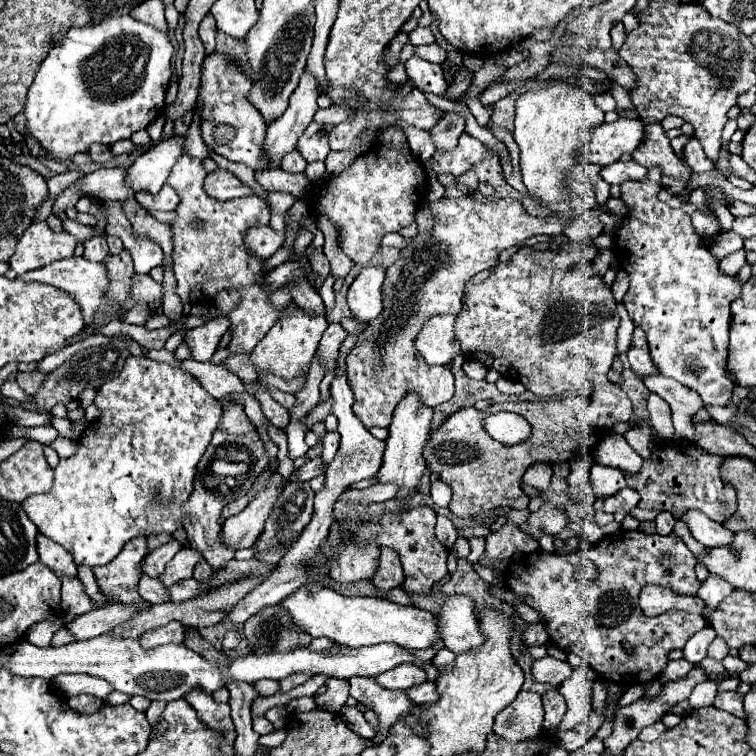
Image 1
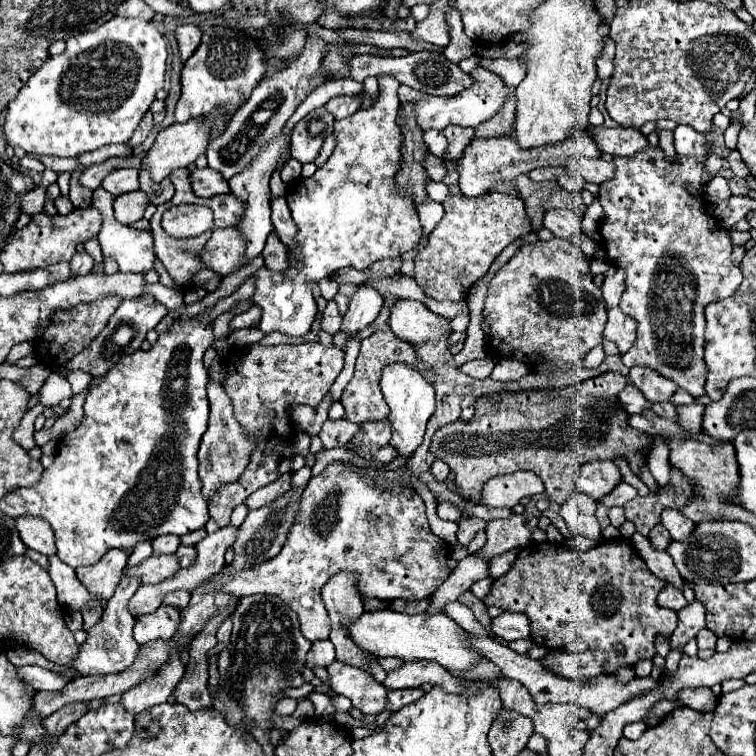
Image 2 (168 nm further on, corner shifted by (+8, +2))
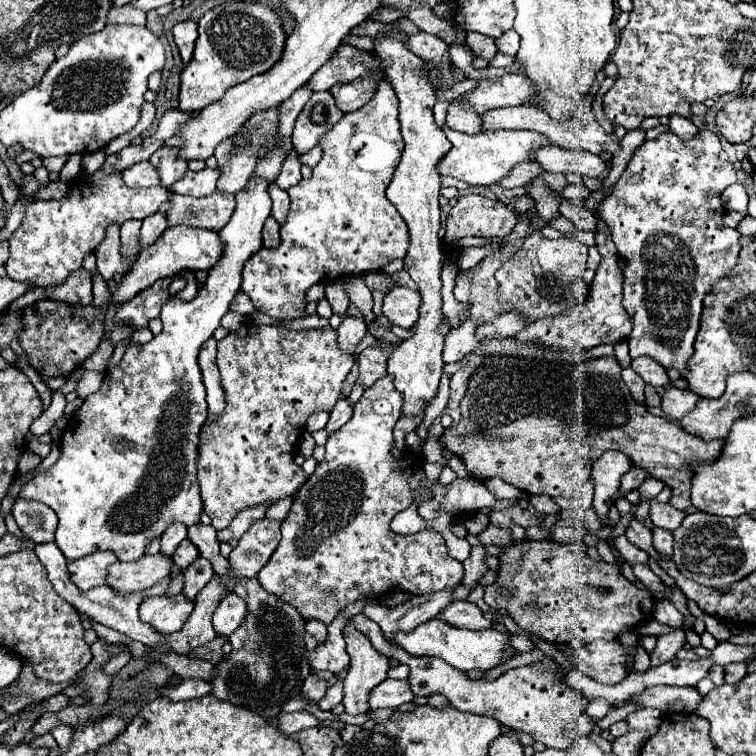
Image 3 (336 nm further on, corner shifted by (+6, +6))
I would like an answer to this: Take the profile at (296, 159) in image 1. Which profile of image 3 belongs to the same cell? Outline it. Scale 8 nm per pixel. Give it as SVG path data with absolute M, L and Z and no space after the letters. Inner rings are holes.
M290 154L290 156L284 160L284 164L282 164L282 170L280 170L278 178L276 178L276 184L280 184L282 190L288 190L290 186L296 186L296 184L302 180L302 176L300 176L300 166L302 166L302 164L298 164L298 156Z

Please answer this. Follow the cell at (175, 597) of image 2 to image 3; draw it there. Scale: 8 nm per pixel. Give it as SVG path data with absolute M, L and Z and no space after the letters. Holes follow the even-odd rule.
M198 558L196 564L190 564L184 570L184 590L182 594L188 600L194 600L194 596L208 584L208 580L214 576L214 570L206 558Z

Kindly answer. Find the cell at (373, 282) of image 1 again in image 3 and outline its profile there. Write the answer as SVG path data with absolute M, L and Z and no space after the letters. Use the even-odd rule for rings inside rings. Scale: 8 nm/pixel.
M358 316L344 318L344 322L338 328L338 346L340 346L340 350L346 352L346 354L354 354L358 342L364 338L364 334L366 334L364 320L360 320Z

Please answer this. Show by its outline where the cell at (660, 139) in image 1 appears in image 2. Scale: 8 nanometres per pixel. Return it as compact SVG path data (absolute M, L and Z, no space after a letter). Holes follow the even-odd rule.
M590 126L590 130L592 130L592 134L596 134L596 142L600 142L600 150L604 154L632 156L650 146L648 138L640 132L640 128L624 128L624 126L594 128L594 126Z

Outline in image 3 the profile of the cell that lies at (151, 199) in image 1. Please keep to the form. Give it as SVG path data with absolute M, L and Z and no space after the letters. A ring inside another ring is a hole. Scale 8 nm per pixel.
M162 146L162 150L156 150L150 156L150 162L158 166L164 188L170 188L174 180L182 178L182 174L188 170L188 162L178 158L178 148L170 148L170 146Z

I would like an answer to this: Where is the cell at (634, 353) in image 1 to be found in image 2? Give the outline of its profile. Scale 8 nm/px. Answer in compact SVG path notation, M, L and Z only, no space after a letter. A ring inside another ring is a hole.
M608 308L604 338L612 340L620 348L620 354L626 354L636 342L636 322L630 316L626 316L620 308Z

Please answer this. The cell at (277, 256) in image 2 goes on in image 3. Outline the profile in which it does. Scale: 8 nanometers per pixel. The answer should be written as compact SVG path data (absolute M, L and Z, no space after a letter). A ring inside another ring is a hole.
M270 216L264 222L264 230L262 230L262 242L266 248L274 248L280 242L280 224L274 220L274 216Z

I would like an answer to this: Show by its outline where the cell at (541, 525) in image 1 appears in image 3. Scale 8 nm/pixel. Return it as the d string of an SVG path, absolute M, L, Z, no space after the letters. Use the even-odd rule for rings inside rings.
M480 544L480 546L474 546L472 552L470 552L470 558L464 560L464 578L462 578L462 584L468 586L470 590L474 590L478 586L480 578L488 570L488 566L484 562L484 556L486 556L486 552L484 552L484 546Z

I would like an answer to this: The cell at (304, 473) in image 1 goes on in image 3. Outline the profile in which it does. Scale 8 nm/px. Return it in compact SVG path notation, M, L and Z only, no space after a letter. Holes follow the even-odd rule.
M254 506L254 508L250 508L250 510L244 510L242 514L238 514L238 516L230 522L228 528L224 528L224 530L218 532L218 542L228 542L228 540L232 540L232 538L240 540L242 534L244 534L256 520L262 520L262 518L264 518L264 514L266 514L266 506Z

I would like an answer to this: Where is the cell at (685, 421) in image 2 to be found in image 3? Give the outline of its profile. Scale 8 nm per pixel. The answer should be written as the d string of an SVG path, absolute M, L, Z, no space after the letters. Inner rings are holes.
M668 386L664 392L662 392L662 402L660 402L660 408L662 412L672 418L672 420L680 420L684 414L688 414L698 402L698 396L696 394L690 394L688 390L678 390L678 388L672 388Z

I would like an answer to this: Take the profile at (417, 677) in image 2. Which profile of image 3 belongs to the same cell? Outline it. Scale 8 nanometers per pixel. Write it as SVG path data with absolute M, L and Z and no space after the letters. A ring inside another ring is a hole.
M360 613L352 618L355 627L370 639L374 648L389 659L396 658L400 664L410 668L410 688L416 696L444 694L450 704L462 712L472 712L480 716L492 716L510 730L520 730L530 734L534 740L542 742L548 748L566 750L578 736L574 730L576 716L582 714L588 706L588 700L572 686L564 682L564 670L550 658L544 658L530 666L520 666L504 672L498 680L470 680L456 668L450 668L444 660L438 658L418 658L408 654L400 647L392 646L383 636L380 627Z

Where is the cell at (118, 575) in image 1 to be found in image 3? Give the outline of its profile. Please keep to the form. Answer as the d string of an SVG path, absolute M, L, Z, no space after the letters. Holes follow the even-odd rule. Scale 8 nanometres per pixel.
M94 552L78 560L68 560L70 580L78 590L90 590L106 584L106 568L116 562L112 552Z

